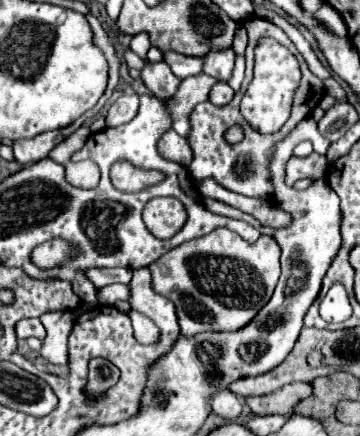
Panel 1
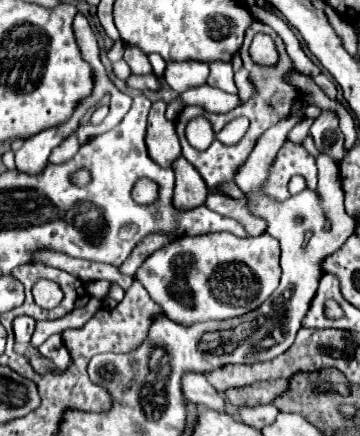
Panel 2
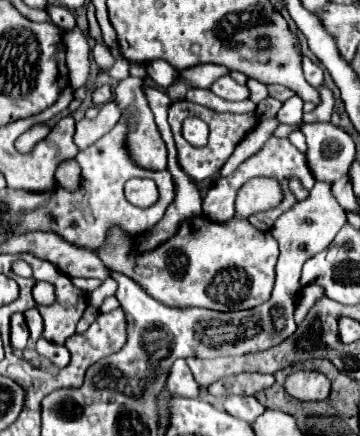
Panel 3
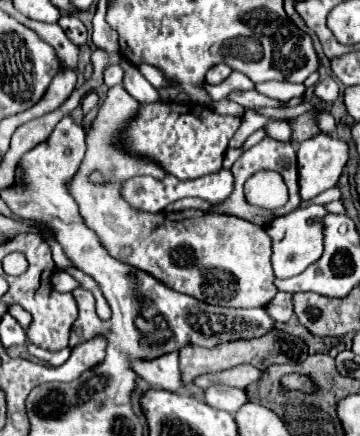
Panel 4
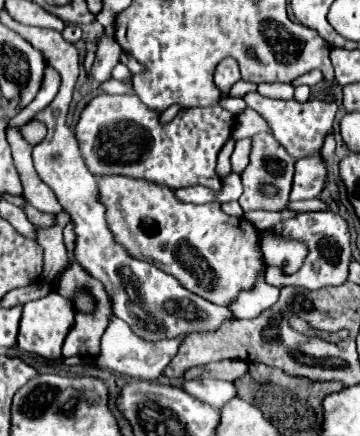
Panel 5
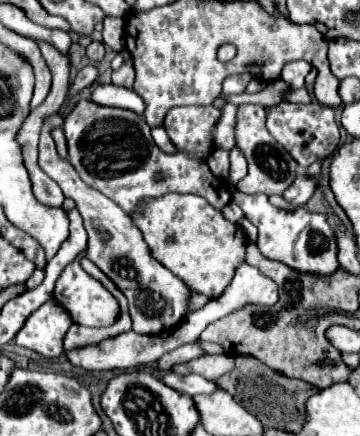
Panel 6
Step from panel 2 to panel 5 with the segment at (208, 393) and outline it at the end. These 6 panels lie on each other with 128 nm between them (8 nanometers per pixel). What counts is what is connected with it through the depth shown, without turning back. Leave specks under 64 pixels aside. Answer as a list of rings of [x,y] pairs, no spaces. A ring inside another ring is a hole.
[[[113,316],[112,324],[108,324],[108,328],[102,336],[102,346],[100,346],[100,354],[96,358],[96,366],[132,376],[136,380],[156,380],[162,376],[166,364],[172,360],[172,356],[176,354],[180,342],[184,338],[186,336],[178,336],[172,340],[160,340],[160,342],[148,342],[148,340],[136,336],[124,320]]]

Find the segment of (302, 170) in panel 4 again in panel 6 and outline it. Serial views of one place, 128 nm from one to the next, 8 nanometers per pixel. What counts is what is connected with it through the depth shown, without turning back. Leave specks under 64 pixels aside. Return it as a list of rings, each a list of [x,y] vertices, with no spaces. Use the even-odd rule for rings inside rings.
[[[300,174],[296,176],[296,180],[292,182],[292,186],[288,186],[284,190],[284,200],[294,204],[294,206],[304,206],[308,202],[308,198],[314,194],[316,190],[316,180],[314,178],[308,178],[306,174]]]

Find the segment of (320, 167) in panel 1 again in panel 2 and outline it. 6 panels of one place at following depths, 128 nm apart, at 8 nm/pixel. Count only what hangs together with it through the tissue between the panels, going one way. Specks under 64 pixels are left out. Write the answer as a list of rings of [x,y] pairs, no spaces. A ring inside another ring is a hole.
[[[288,140],[278,150],[278,154],[270,166],[268,178],[262,184],[264,194],[274,202],[288,200],[290,192],[286,186],[294,174],[304,176],[308,182],[308,188],[316,188],[316,162],[314,162],[314,158],[302,146]]]

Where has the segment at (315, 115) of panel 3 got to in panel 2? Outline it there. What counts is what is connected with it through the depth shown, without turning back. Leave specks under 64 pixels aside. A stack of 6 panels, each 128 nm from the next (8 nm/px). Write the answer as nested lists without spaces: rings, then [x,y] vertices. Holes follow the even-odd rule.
[[[320,74],[320,76],[316,76],[316,78],[314,78],[314,82],[324,90],[324,94],[326,94],[328,98],[336,98],[336,84],[334,84],[328,76]],[[306,118],[306,120],[298,122],[298,124],[288,132],[288,140],[290,140],[290,142],[294,142],[294,144],[300,144],[300,142],[308,136],[308,128],[310,128],[310,124],[312,124],[312,122],[314,122],[312,118]]]

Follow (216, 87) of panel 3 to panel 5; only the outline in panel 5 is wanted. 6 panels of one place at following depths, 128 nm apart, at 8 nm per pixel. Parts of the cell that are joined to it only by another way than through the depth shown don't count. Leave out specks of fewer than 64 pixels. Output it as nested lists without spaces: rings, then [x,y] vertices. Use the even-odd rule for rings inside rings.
[[[250,92],[244,96],[244,102],[268,122],[274,138],[286,148],[286,152],[294,160],[318,154],[318,150],[324,146],[326,136],[332,132],[332,124],[336,116],[336,104],[324,100],[308,100],[300,104],[296,100],[274,100],[274,98],[260,96],[258,92]]]

